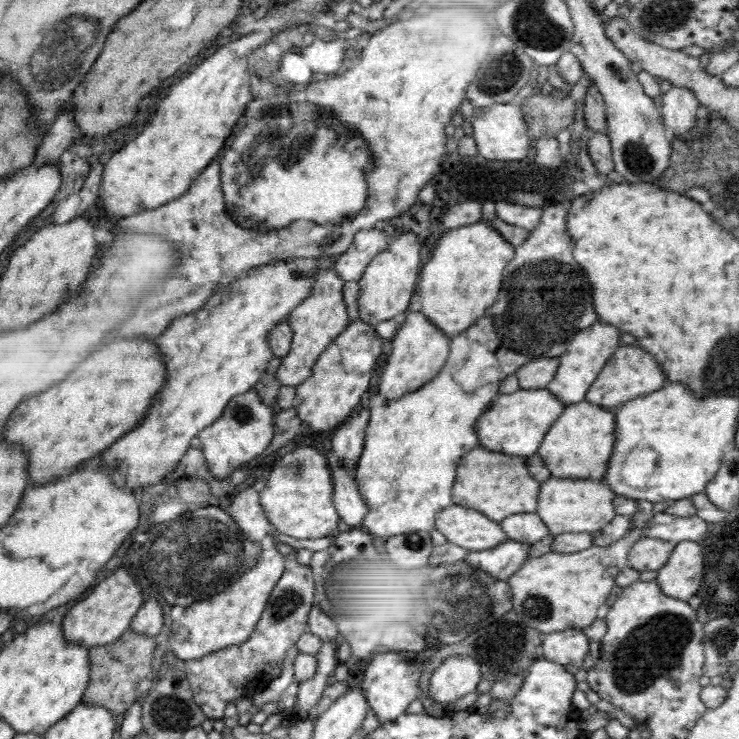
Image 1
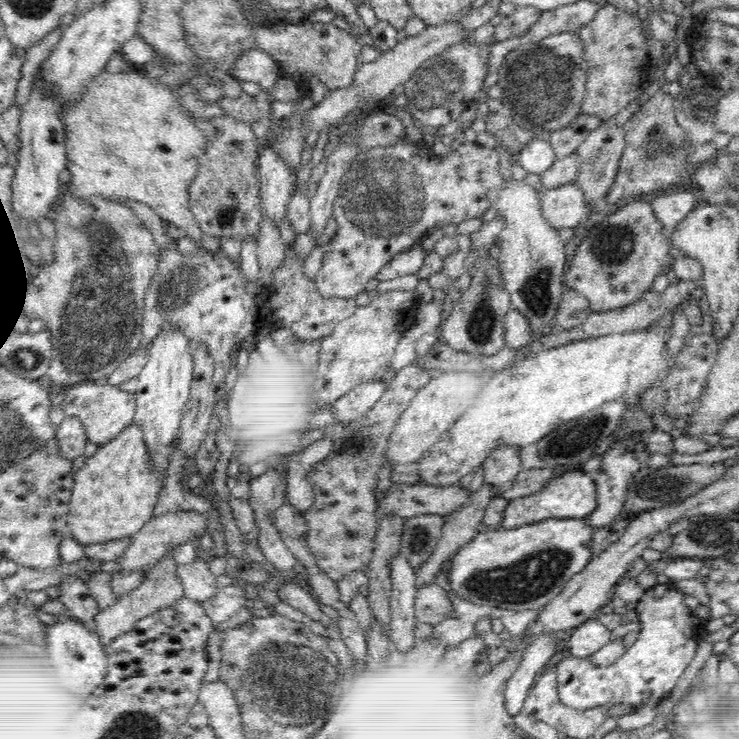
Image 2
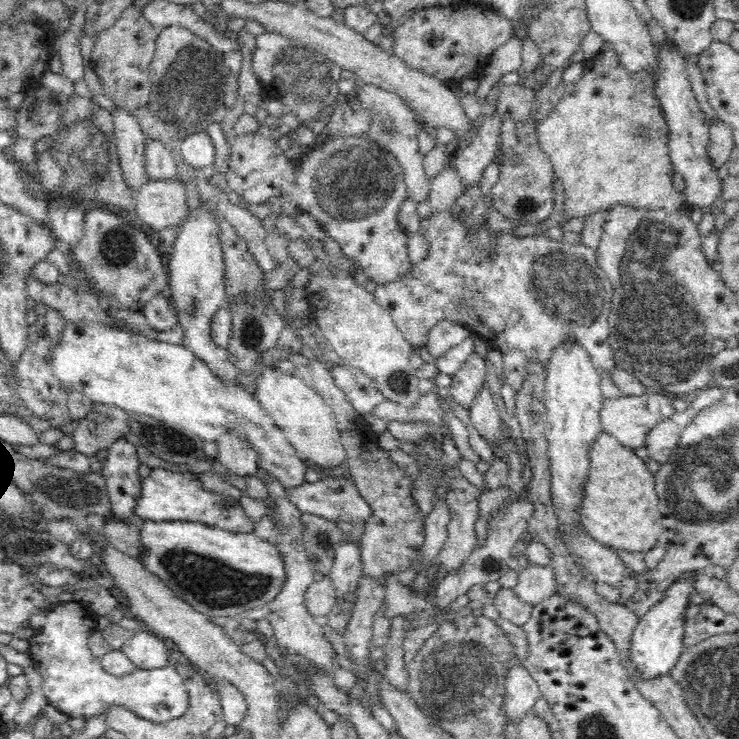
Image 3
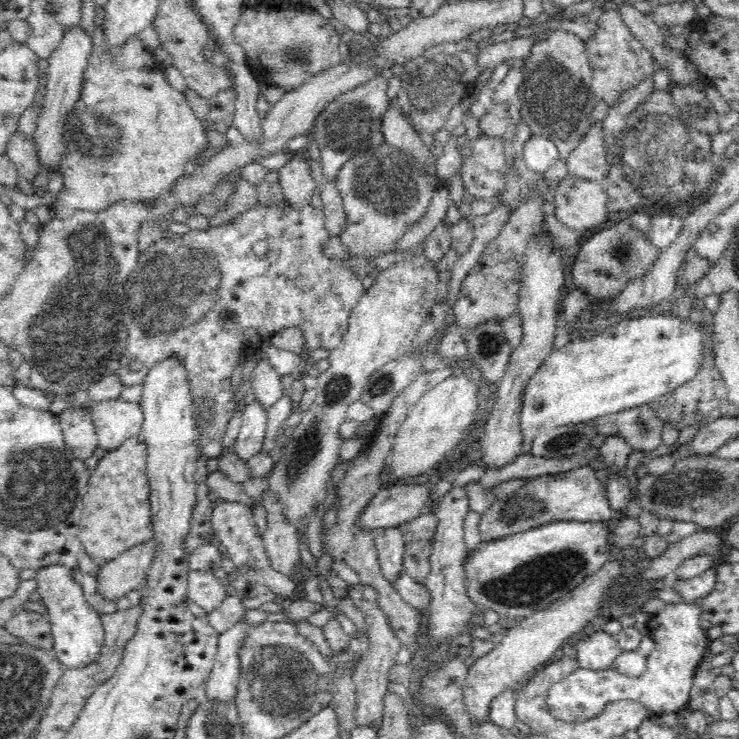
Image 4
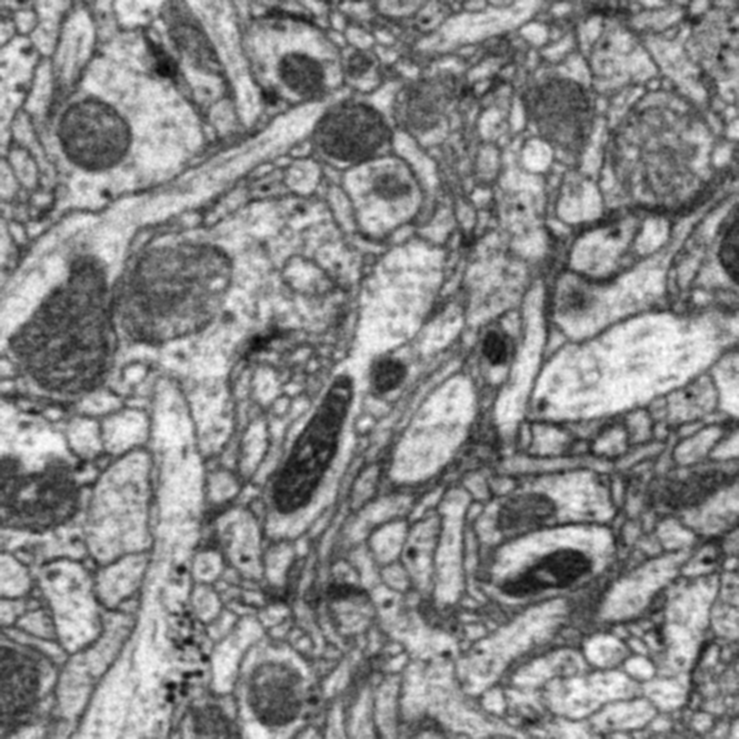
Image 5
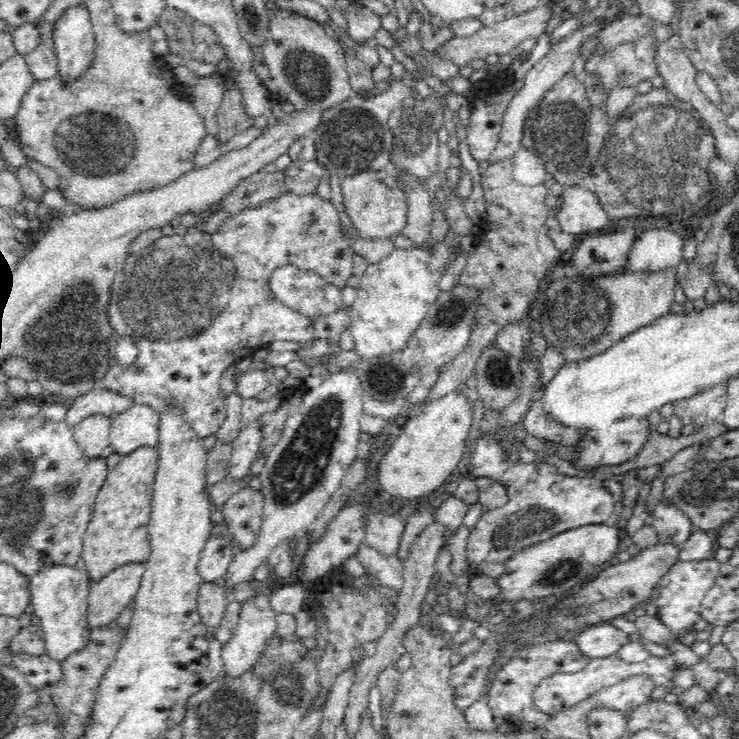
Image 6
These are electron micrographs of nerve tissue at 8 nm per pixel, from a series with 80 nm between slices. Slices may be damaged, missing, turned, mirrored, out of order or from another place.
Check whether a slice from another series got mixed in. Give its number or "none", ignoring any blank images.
1

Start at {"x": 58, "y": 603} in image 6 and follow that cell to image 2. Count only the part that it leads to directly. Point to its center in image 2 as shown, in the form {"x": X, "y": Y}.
{"x": 78, "y": 656}

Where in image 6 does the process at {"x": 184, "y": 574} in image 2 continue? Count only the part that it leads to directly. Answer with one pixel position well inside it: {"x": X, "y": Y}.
{"x": 212, "y": 603}

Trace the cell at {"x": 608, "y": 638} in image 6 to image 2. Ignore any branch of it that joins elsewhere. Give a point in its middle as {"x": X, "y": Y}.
{"x": 591, "y": 636}

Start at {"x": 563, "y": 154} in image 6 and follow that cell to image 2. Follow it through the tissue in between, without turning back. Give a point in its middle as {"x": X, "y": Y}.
{"x": 544, "y": 79}

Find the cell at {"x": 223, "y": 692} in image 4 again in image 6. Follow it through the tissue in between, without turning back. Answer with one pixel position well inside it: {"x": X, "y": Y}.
{"x": 257, "y": 621}

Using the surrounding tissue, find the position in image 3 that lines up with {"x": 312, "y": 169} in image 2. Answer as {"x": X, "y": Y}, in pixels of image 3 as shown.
{"x": 437, "y": 155}

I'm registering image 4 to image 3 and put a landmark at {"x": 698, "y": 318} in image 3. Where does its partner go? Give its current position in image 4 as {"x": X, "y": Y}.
{"x": 40, "y": 318}

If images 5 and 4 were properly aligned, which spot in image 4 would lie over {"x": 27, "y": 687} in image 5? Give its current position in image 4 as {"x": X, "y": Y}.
{"x": 23, "y": 697}

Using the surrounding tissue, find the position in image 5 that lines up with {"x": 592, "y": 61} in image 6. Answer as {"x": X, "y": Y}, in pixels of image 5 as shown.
{"x": 601, "y": 54}

